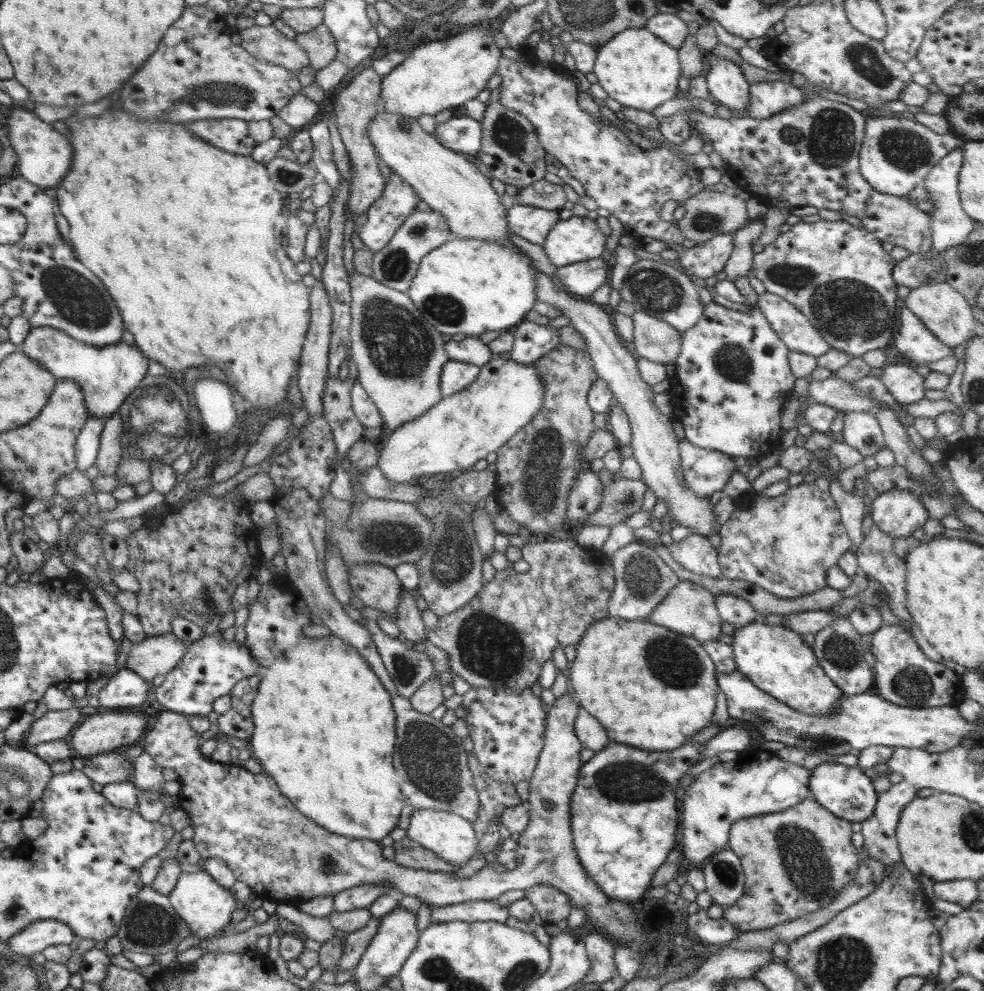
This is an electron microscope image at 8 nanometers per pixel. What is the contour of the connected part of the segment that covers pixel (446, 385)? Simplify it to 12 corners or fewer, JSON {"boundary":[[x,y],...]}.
{"boundary":[[449,359],[442,367],[443,397],[464,390],[481,367]]}

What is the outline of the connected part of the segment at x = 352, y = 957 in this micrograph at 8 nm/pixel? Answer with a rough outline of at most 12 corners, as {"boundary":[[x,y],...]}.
{"boundary":[[372,917],[361,930],[342,935],[343,954],[337,970],[351,973],[378,933]]}

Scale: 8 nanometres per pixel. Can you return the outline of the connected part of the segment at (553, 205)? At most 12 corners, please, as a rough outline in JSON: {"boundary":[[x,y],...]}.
{"boundary":[[545,179],[519,189],[516,204],[560,211],[564,187]]}

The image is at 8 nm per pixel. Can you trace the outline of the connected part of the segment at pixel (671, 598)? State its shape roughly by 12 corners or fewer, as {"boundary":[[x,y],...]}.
{"boundary":[[681,580],[646,620],[694,637],[719,640],[715,596]]}

